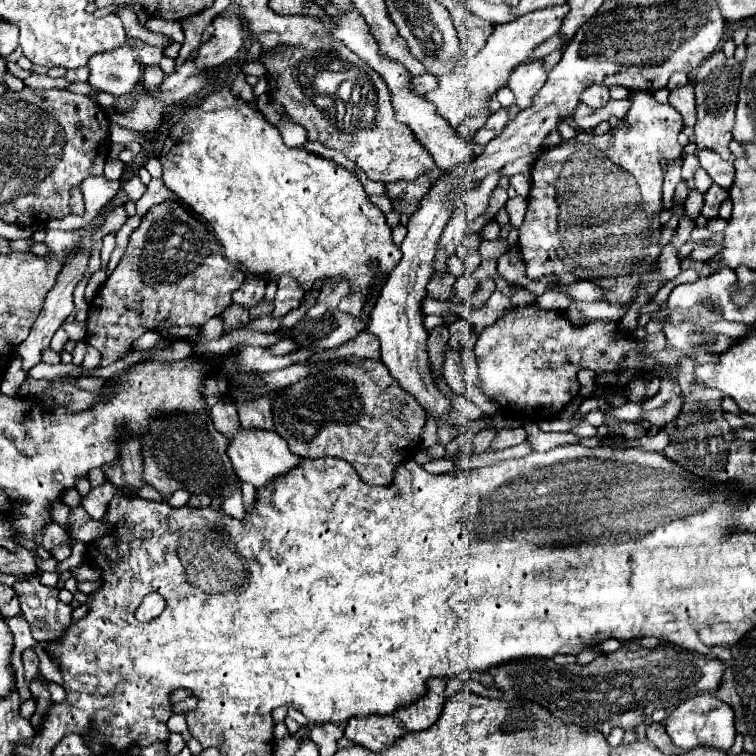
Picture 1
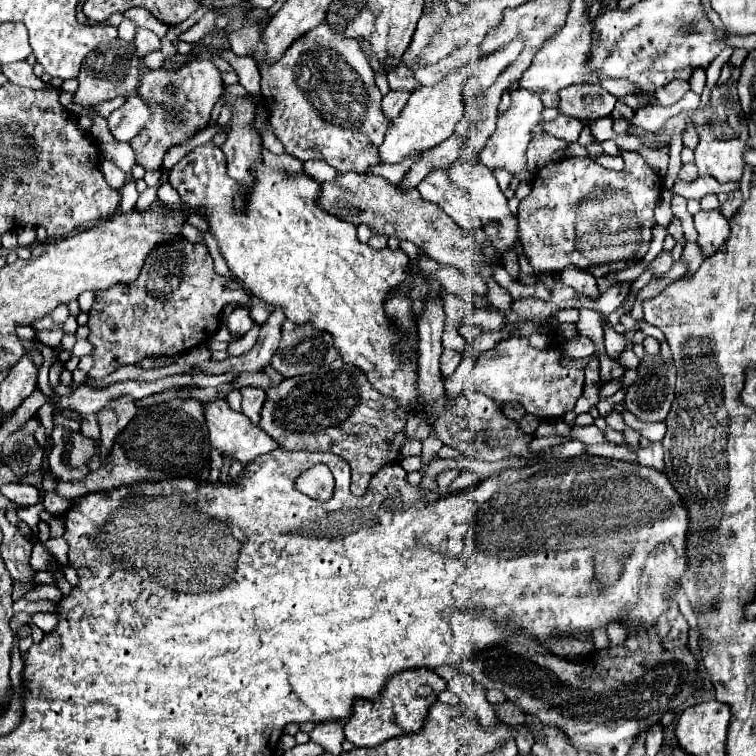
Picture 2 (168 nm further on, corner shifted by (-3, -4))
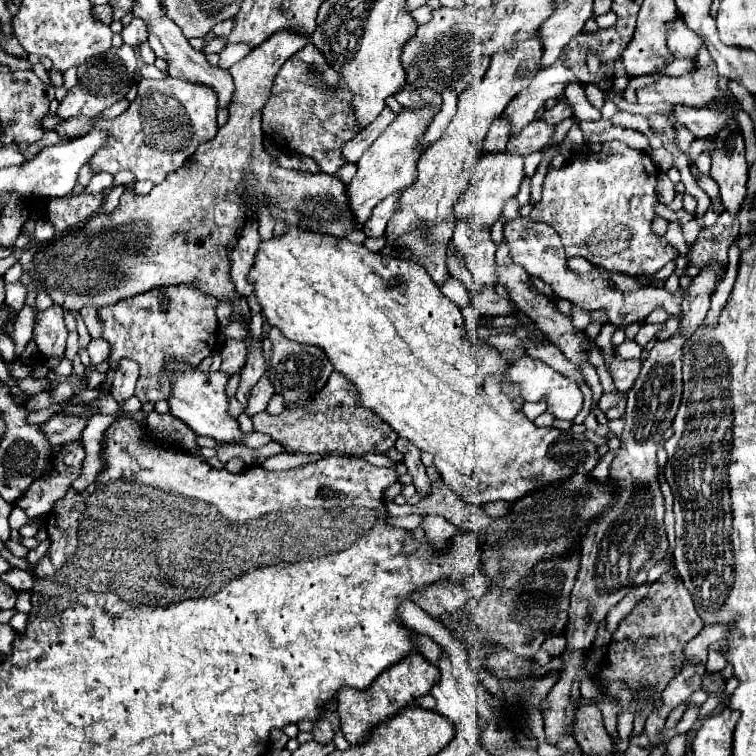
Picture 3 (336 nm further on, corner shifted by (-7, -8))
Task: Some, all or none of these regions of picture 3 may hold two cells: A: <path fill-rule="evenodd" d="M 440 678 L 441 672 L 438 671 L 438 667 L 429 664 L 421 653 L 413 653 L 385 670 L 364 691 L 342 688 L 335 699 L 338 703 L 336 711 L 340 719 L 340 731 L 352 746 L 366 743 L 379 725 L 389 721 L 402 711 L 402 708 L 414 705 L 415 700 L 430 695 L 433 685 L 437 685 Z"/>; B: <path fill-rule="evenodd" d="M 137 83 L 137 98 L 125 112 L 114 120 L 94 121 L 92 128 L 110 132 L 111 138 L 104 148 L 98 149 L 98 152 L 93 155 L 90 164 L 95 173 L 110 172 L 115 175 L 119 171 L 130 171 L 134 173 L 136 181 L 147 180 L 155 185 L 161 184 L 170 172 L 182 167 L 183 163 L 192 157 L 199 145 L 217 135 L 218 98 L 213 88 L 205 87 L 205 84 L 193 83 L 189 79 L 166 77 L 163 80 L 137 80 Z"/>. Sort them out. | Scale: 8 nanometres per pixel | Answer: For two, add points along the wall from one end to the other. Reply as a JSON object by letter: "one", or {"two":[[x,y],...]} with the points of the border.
{"A":"one","B":"one"}

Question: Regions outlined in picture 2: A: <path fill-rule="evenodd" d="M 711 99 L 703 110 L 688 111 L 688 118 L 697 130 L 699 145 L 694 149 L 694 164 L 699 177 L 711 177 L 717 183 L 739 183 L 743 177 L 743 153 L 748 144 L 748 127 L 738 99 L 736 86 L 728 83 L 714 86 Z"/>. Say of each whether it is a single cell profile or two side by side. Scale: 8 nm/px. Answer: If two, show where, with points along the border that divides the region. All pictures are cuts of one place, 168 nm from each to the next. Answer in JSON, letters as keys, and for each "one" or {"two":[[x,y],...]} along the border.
{"A":"one"}

